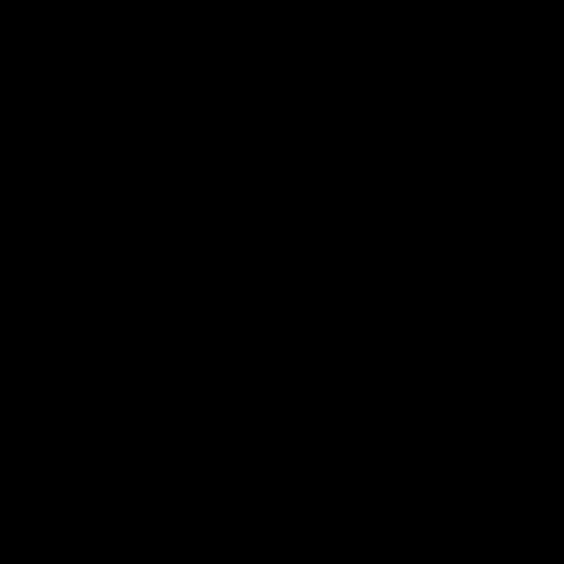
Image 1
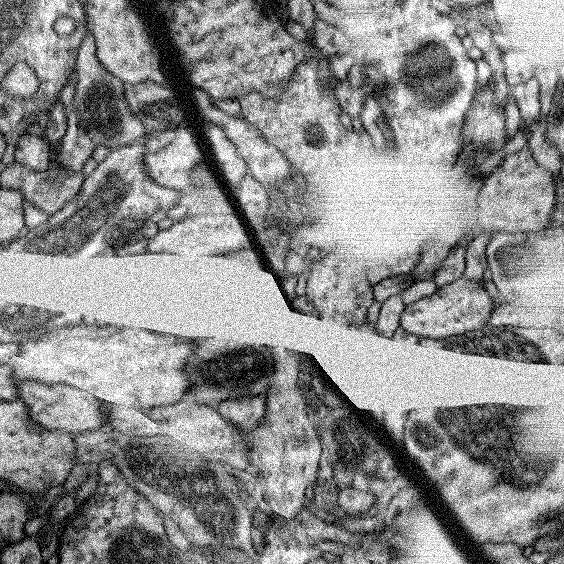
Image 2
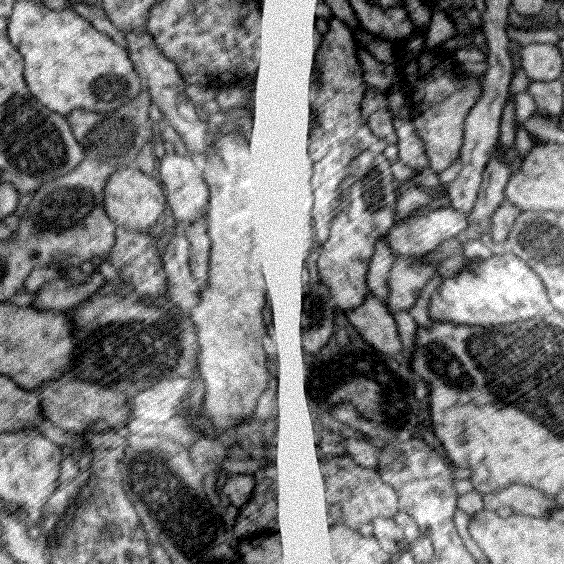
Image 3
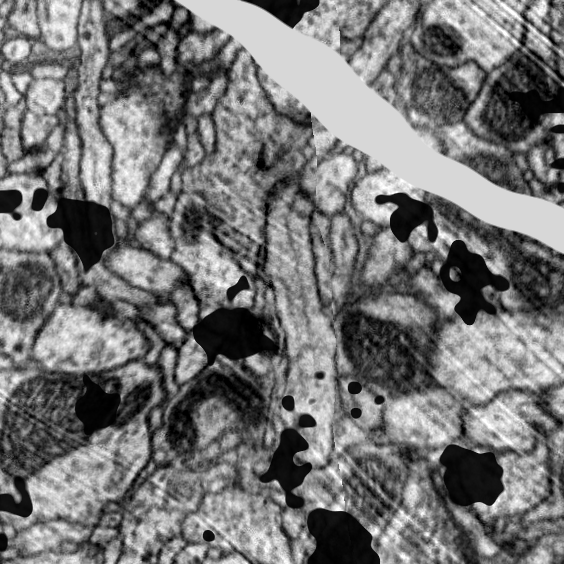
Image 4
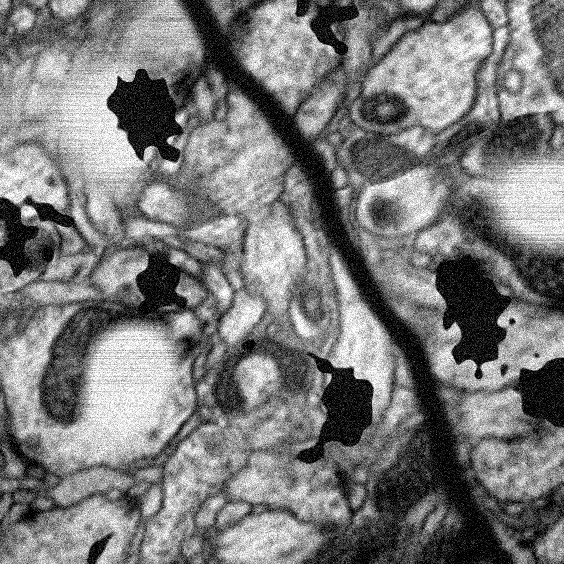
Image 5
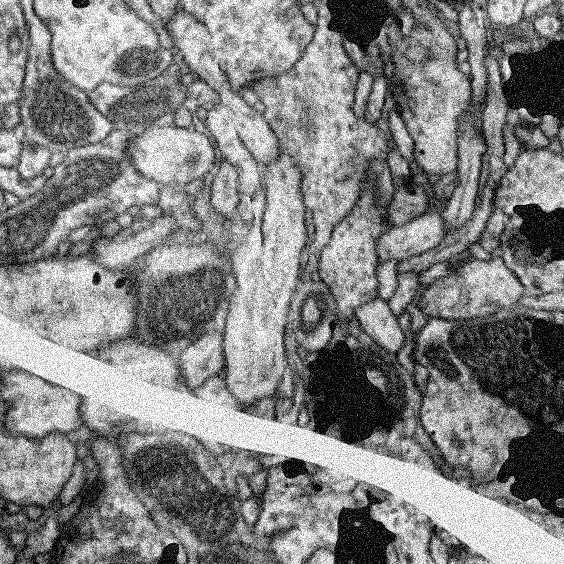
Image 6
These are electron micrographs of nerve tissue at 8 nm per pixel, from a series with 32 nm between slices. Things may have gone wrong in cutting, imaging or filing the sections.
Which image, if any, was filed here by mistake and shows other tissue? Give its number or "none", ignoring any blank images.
none

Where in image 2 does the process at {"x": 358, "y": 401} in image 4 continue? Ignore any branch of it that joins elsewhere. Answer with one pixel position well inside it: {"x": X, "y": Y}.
{"x": 247, "y": 413}

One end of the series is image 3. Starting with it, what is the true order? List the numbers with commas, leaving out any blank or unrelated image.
3, 4, 6, 5, 2

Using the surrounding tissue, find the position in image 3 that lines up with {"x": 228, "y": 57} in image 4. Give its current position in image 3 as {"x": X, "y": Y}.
{"x": 353, "y": 27}

